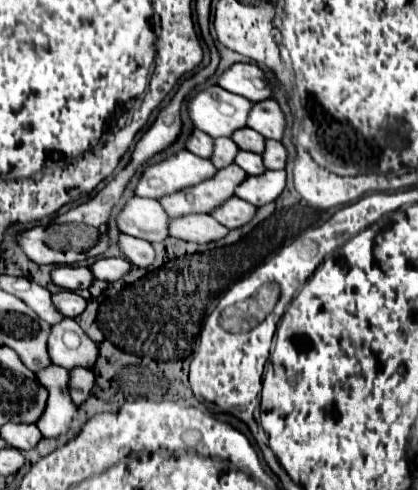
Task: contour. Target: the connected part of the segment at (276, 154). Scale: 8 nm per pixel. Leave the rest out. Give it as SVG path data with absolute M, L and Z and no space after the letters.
M265 140L265 150L261 154L265 168L269 170L281 170L285 168L285 160L287 160L287 152L283 148L281 142L277 140Z

